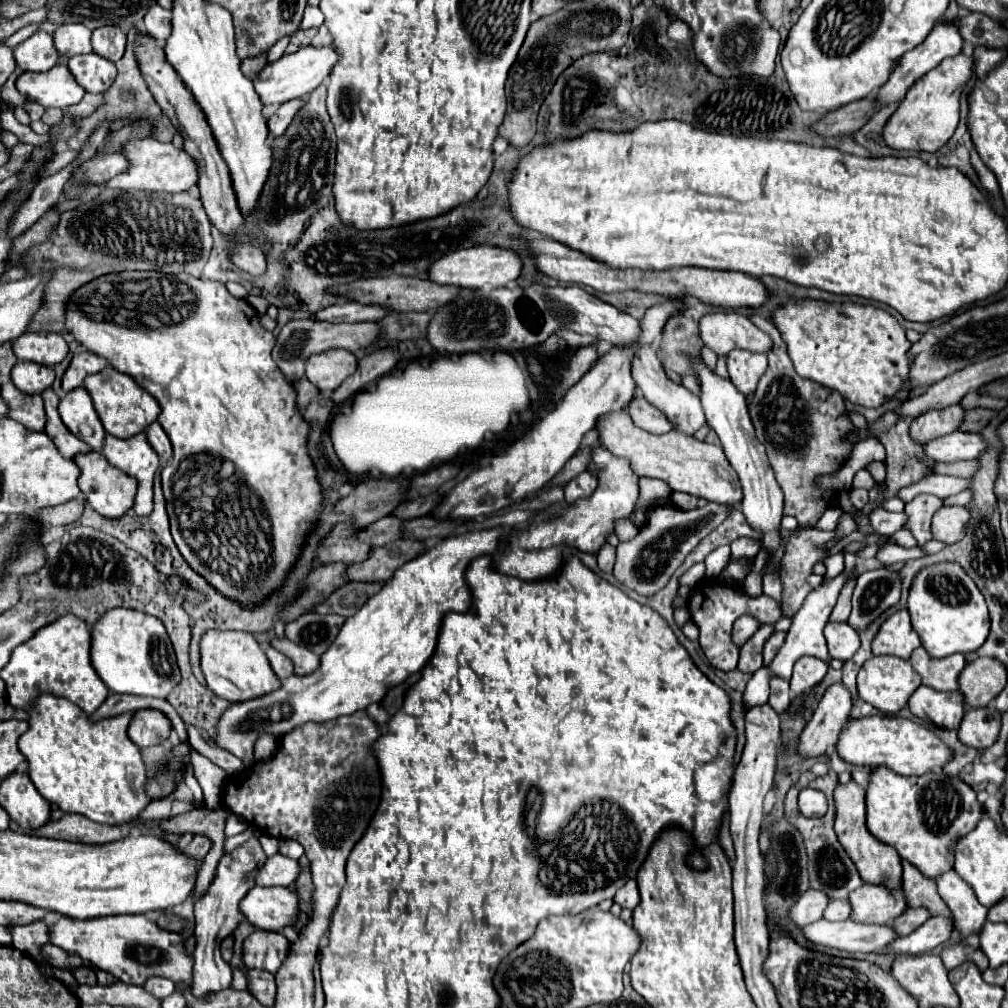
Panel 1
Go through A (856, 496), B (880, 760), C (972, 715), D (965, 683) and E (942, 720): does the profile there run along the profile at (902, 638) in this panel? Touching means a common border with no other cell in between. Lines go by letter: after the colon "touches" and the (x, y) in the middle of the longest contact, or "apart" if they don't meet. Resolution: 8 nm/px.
A: apart
B: apart
C: apart
D: apart
E: apart

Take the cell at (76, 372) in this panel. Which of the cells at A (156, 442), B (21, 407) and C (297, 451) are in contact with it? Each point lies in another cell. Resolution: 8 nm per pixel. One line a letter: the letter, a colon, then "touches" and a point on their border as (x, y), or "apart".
A: apart
B: apart
C: touches (95, 354)

